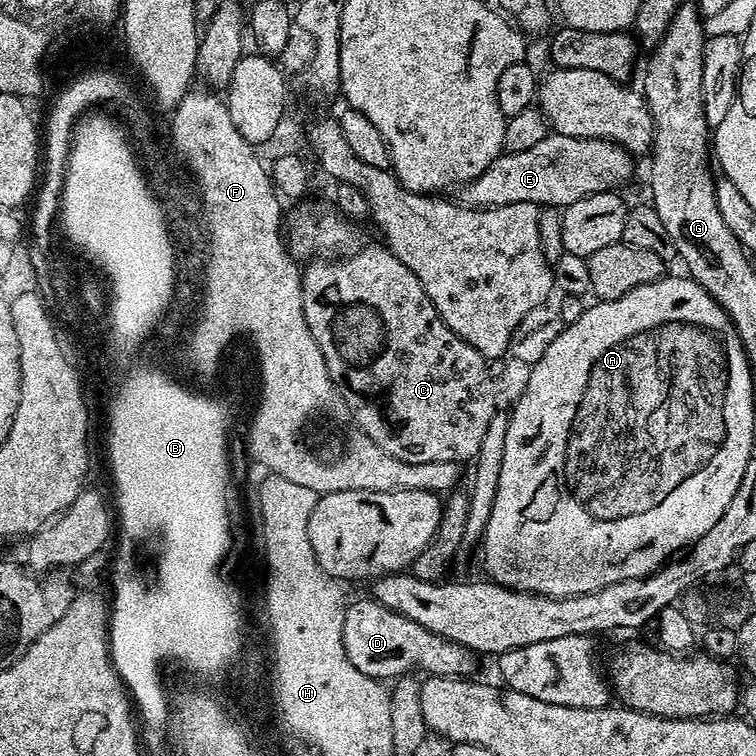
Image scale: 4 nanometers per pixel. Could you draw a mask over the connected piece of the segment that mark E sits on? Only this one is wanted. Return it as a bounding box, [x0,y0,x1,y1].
[458,134,634,210]

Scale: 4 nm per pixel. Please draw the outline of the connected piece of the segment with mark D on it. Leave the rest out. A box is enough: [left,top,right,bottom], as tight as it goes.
[342,598,477,682]

